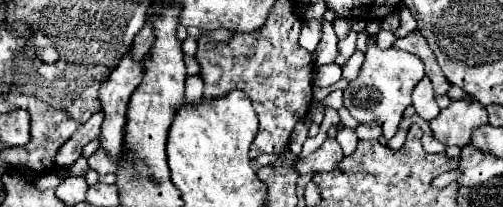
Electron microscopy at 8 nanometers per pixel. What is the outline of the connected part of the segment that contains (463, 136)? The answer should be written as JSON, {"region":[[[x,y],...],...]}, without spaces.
{"region":[[[467,95],[465,99],[451,101],[447,109],[441,109],[441,113],[429,123],[433,137],[445,145],[459,145],[465,147],[471,143],[471,131],[475,127],[481,127],[487,123],[487,111]]]}

